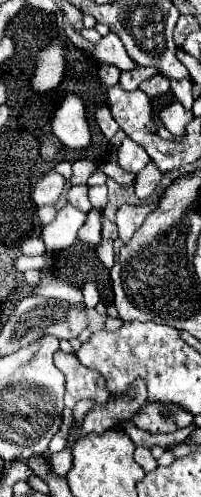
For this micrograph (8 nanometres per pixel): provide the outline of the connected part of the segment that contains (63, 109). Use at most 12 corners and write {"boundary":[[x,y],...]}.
{"boundary":[[69,93],[51,119],[69,149],[91,145],[85,101]]}

